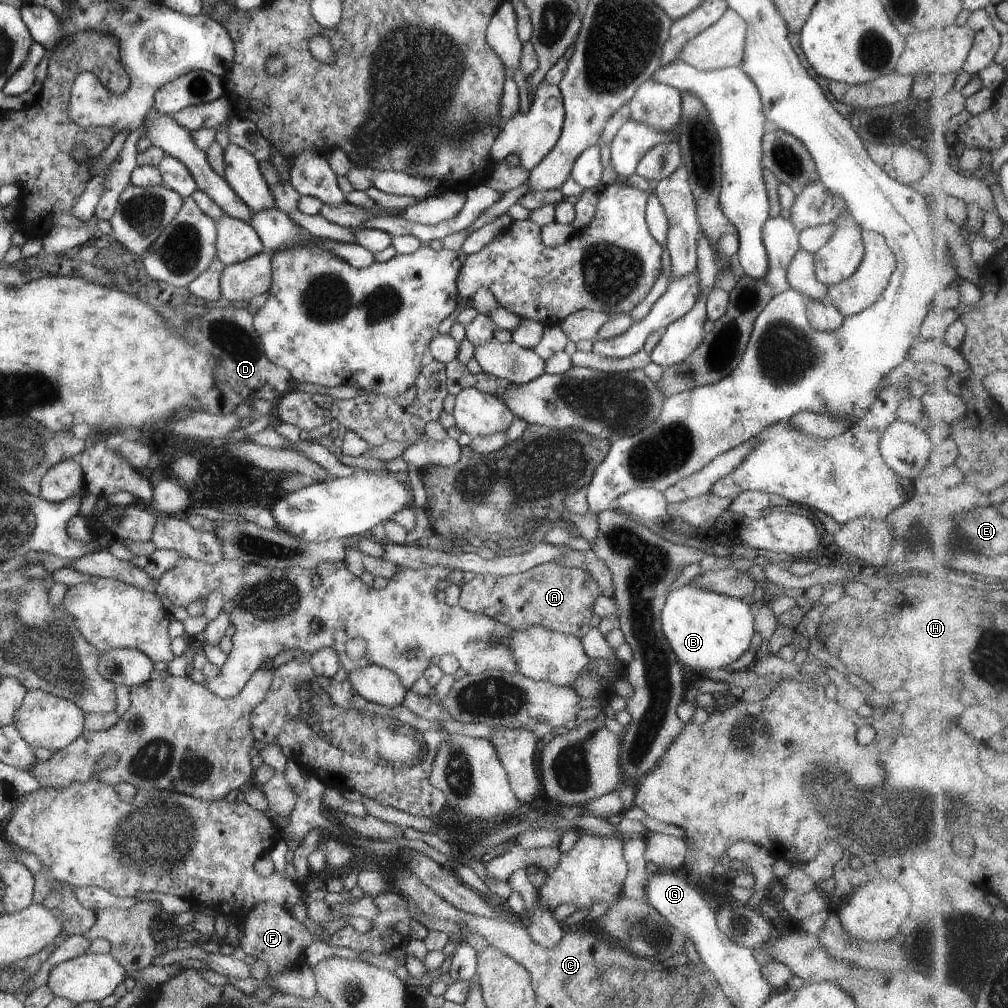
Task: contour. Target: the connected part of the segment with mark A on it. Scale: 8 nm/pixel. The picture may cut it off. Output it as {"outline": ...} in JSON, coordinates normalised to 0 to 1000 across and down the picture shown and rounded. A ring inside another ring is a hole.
{"outline":[[[551,558],[537,559],[510,570],[471,569],[455,585],[453,600],[457,605],[484,611],[507,625],[538,621],[570,633],[580,631],[585,624],[588,595],[596,590],[596,583],[584,567]]]}

